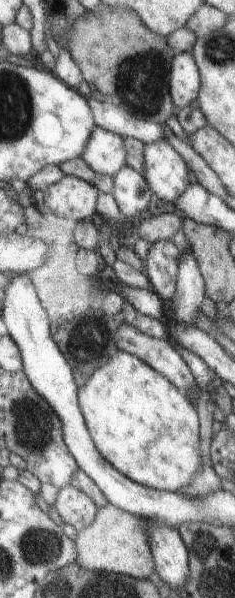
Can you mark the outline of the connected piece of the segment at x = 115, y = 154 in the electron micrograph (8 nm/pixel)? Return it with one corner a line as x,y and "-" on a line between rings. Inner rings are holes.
99,126
83,157
99,173
117,176
129,165
129,154
125,137

